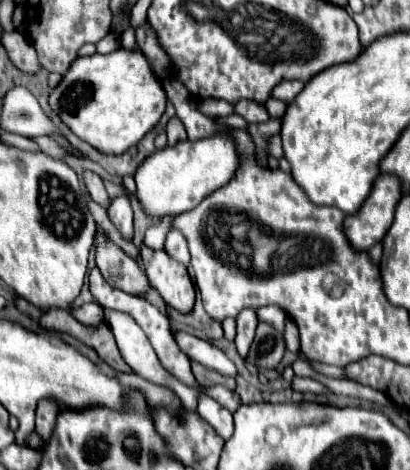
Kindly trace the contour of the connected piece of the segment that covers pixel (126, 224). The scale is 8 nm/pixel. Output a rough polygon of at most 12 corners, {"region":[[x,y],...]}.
{"region":[[128,197],[112,199],[108,215],[124,239],[132,239]]}

